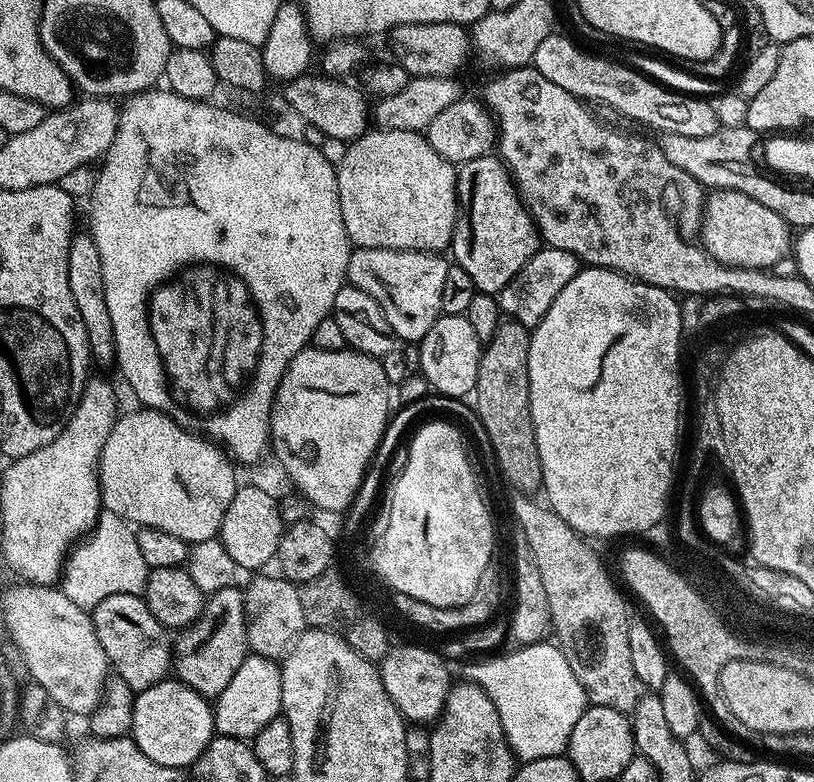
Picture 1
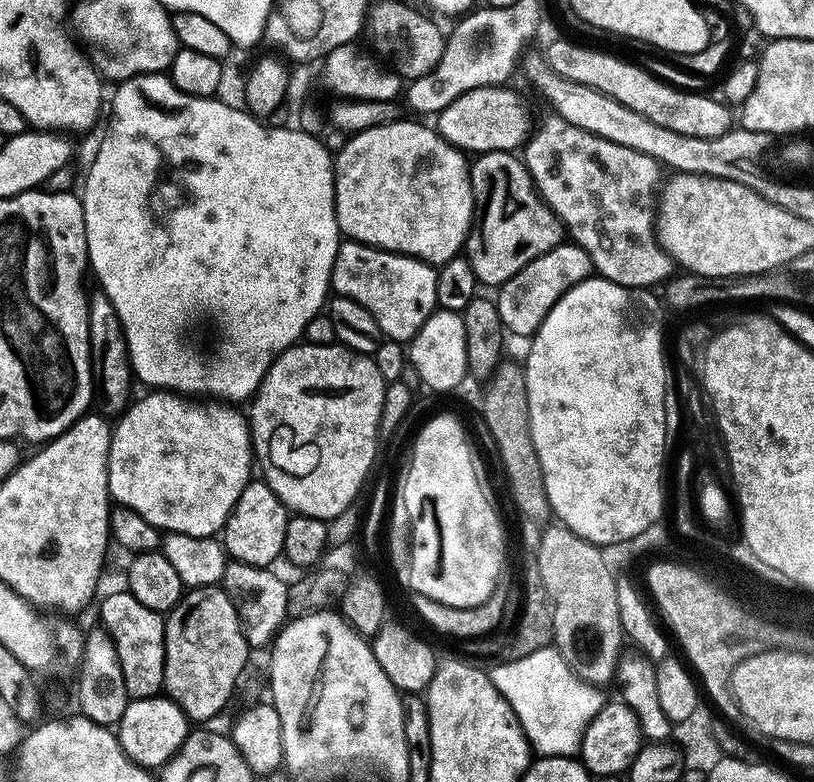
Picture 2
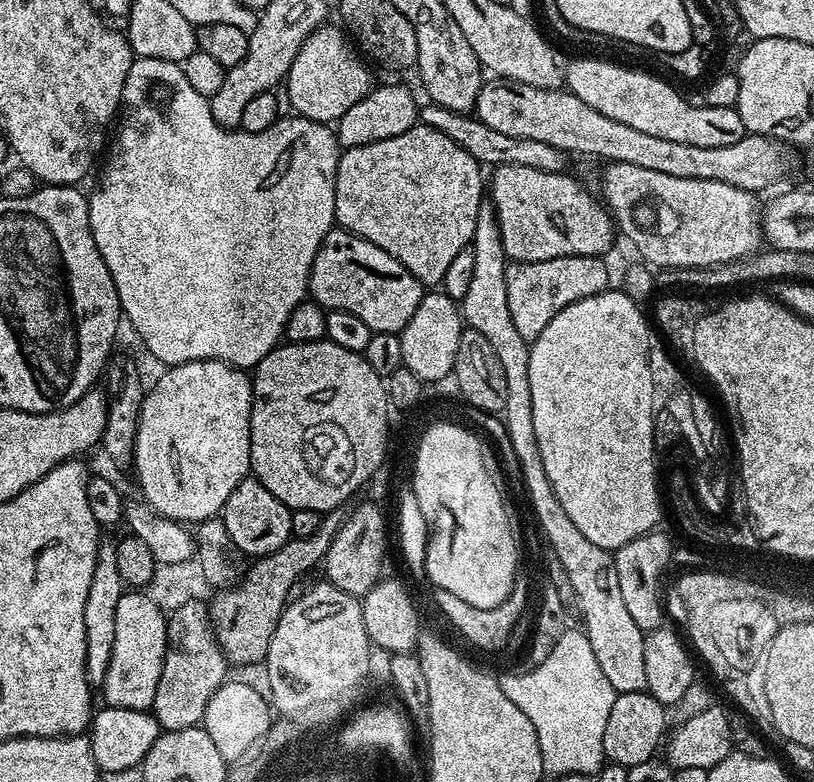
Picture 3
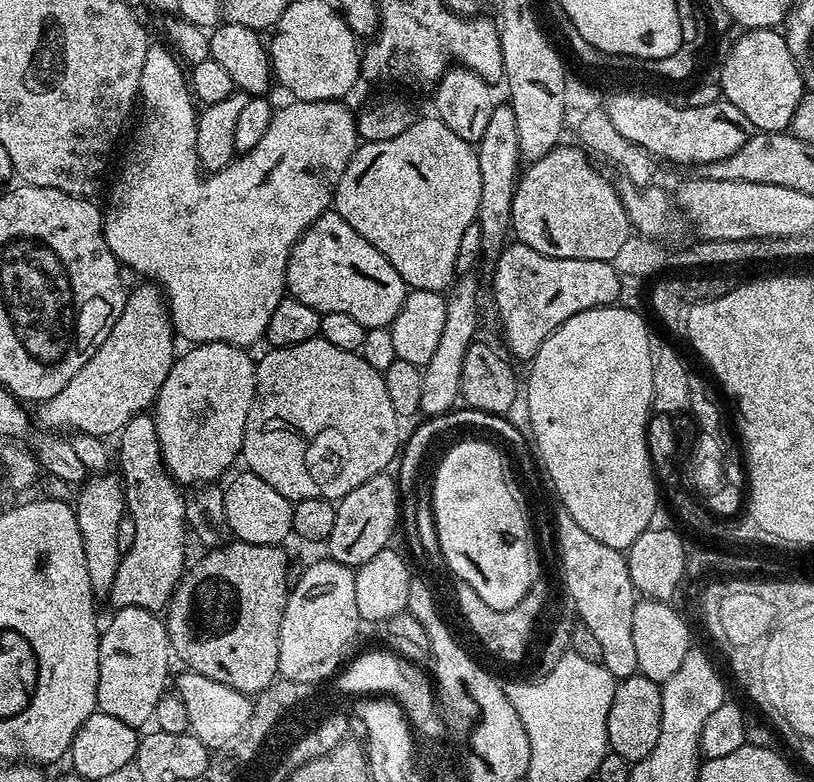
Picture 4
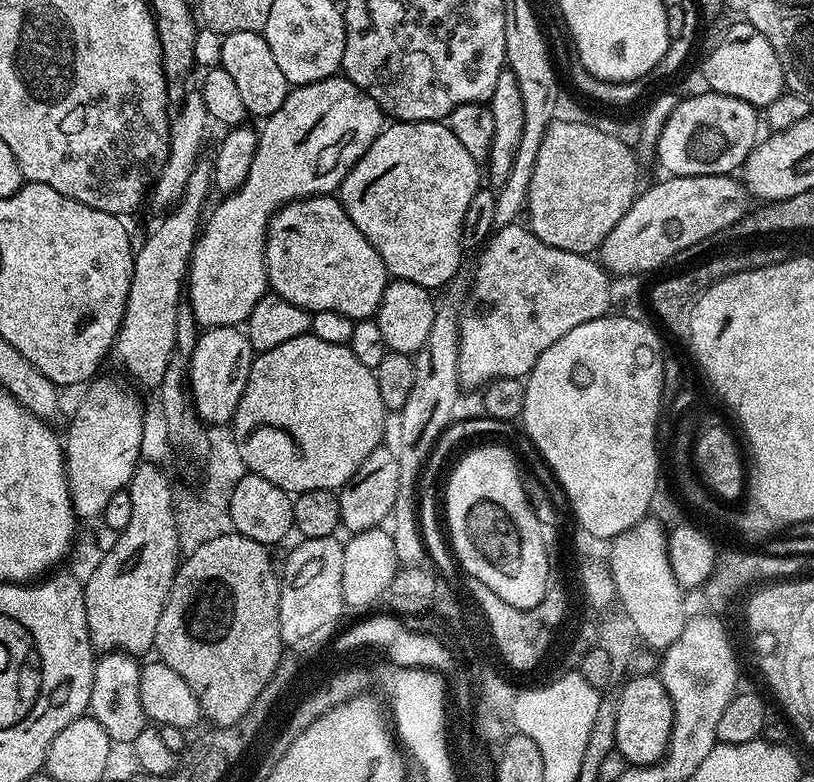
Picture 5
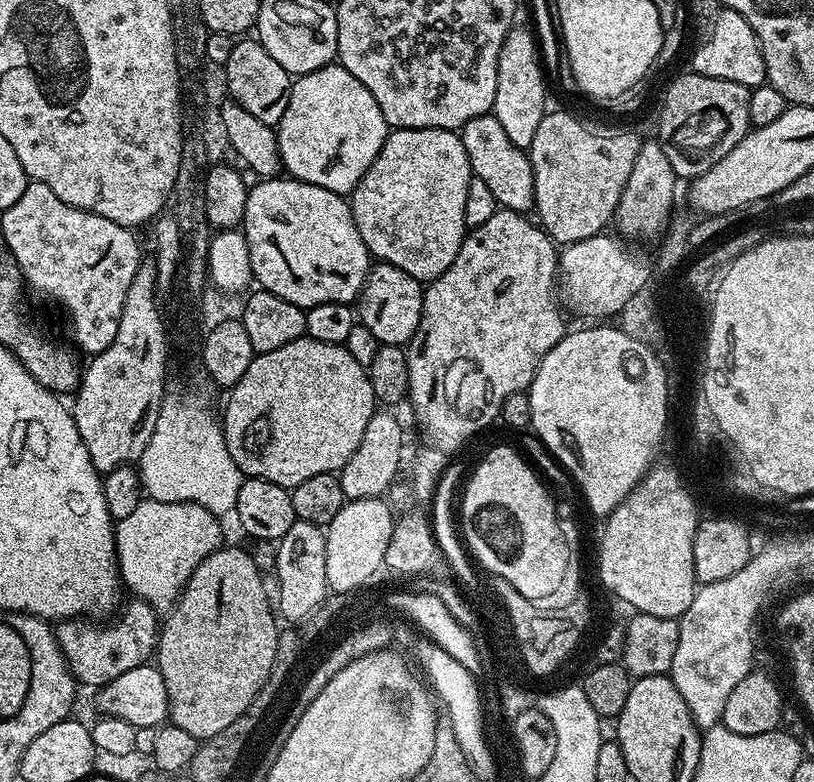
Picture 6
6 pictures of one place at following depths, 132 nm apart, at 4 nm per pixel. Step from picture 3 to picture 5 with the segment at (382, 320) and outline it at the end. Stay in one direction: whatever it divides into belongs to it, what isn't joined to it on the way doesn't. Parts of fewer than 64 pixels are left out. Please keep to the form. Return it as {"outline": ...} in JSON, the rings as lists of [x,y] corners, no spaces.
{"outline":[[[335,195],[308,196],[305,200],[285,204],[272,216],[262,243],[264,261],[268,263],[269,289],[275,295],[286,298],[286,302],[294,302],[294,306],[302,306],[311,313],[334,310],[338,314],[346,314],[353,322],[373,319],[380,309],[390,279],[388,271],[378,250],[374,250],[362,230],[350,222],[350,214],[346,214]]]}

